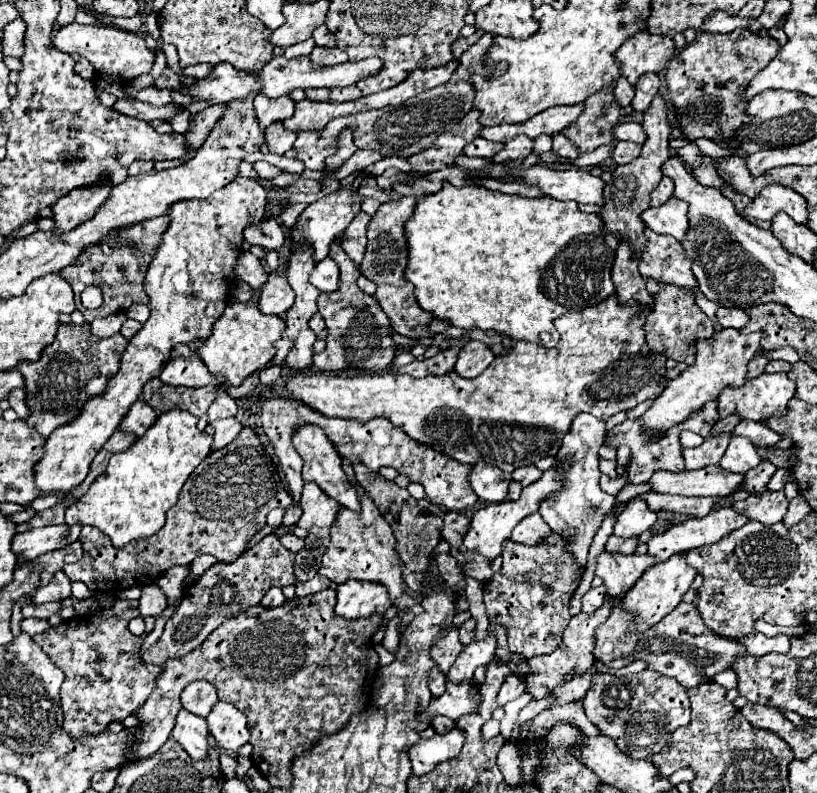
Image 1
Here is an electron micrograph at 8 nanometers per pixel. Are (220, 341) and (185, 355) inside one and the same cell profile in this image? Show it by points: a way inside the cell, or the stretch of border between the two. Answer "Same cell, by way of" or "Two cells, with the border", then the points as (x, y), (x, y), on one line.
Two cells, with the border (197, 351), (197, 354), (199, 354), (199, 358), (203, 360), (204, 365), (207, 366), (209, 372), (212, 372), (213, 374), (223, 374), (227, 381)

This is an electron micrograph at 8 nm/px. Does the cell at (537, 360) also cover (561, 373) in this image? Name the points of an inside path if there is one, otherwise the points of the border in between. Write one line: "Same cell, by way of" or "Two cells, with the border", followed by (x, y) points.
Same cell, by way of (549, 365)

